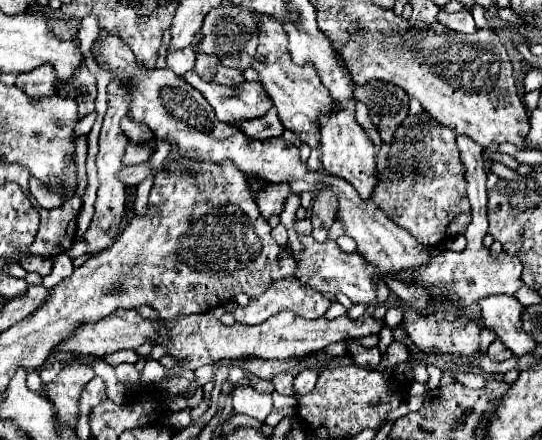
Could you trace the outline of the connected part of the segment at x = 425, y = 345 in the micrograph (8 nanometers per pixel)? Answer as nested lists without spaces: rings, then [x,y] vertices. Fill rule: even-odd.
[[[460,135],[456,137],[456,143],[458,143],[458,149],[460,149],[460,159],[466,167],[466,181],[468,181],[468,199],[470,199],[470,205],[472,205],[472,221],[470,225],[466,227],[466,239],[468,239],[468,245],[464,251],[456,253],[456,251],[442,251],[440,255],[436,257],[430,257],[430,261],[416,269],[416,271],[402,271],[398,275],[390,275],[390,277],[396,277],[398,281],[402,283],[412,283],[416,287],[422,287],[428,291],[428,295],[434,295],[430,301],[428,301],[428,315],[420,315],[416,311],[416,307],[412,307],[410,303],[406,303],[404,299],[400,299],[394,291],[390,291],[388,299],[384,301],[384,307],[390,309],[390,307],[398,307],[402,309],[404,313],[404,329],[408,333],[408,337],[412,339],[412,343],[426,355],[432,355],[436,359],[444,359],[444,361],[450,361],[450,363],[456,363],[460,359],[466,359],[466,361],[472,361],[472,359],[478,359],[482,357],[480,355],[480,331],[484,329],[480,321],[480,303],[478,299],[482,297],[488,297],[488,295],[494,295],[494,293],[506,293],[506,295],[514,295],[520,287],[524,286],[522,281],[522,263],[516,255],[510,255],[506,251],[500,251],[498,255],[492,255],[488,247],[484,247],[482,239],[486,235],[486,227],[488,227],[488,219],[486,219],[486,171],[484,171],[484,161],[482,161],[482,147],[478,143],[474,143],[472,139]]]

